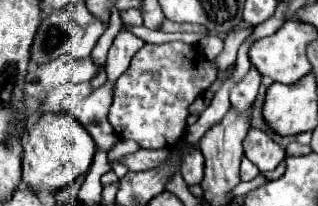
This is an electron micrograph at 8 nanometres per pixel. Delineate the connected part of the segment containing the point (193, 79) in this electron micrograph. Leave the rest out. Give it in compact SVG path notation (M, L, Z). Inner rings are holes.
M182 42L144 44L132 58L130 68L114 86L108 122L118 138L134 140L142 148L174 148L184 138L190 104L216 80L216 68L196 46Z

